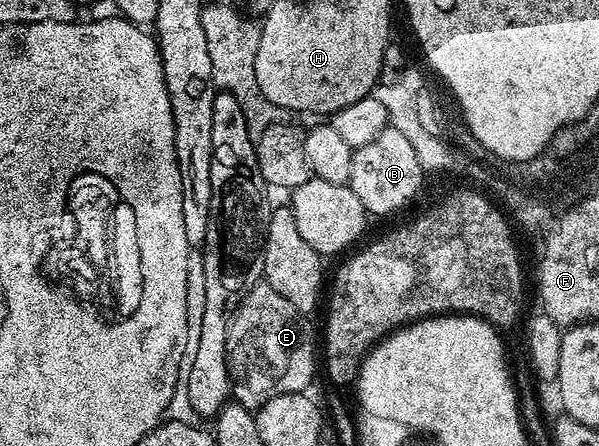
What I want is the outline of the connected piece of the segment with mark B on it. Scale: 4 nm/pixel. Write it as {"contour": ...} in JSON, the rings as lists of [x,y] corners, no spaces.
{"contour":[[[389,127],[370,139],[370,143],[352,151],[347,186],[354,191],[354,195],[358,195],[358,199],[362,199],[365,213],[373,218],[388,217],[419,195],[424,178],[425,169],[419,165],[418,155],[406,139],[403,128]]]}

